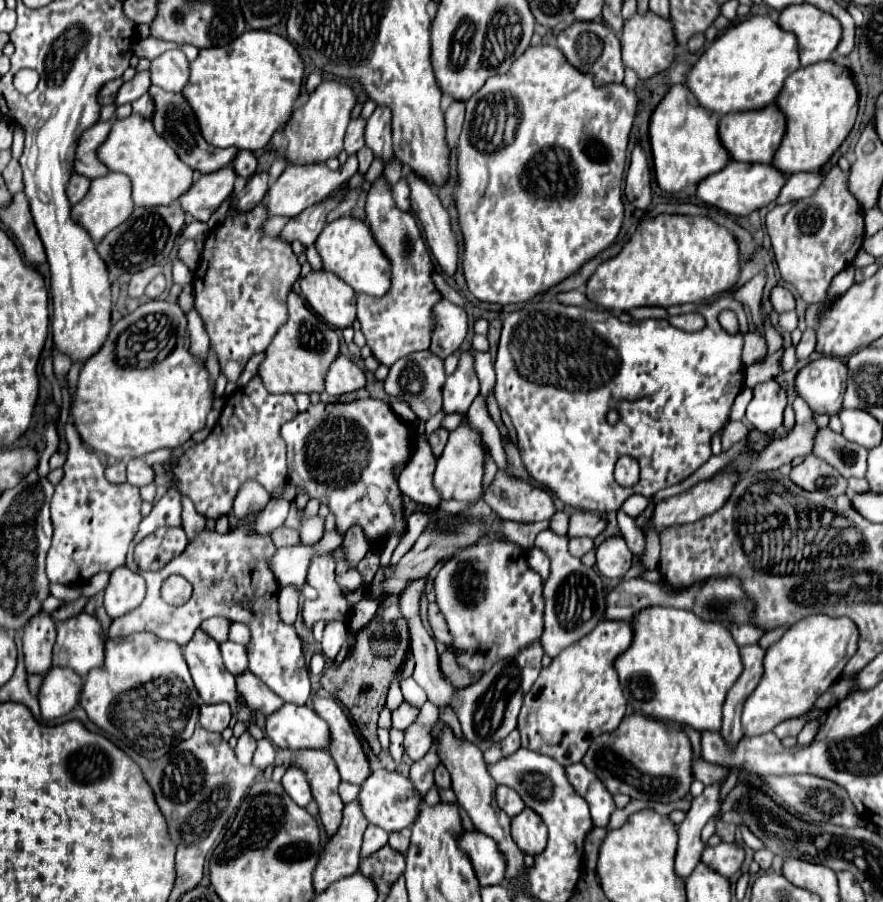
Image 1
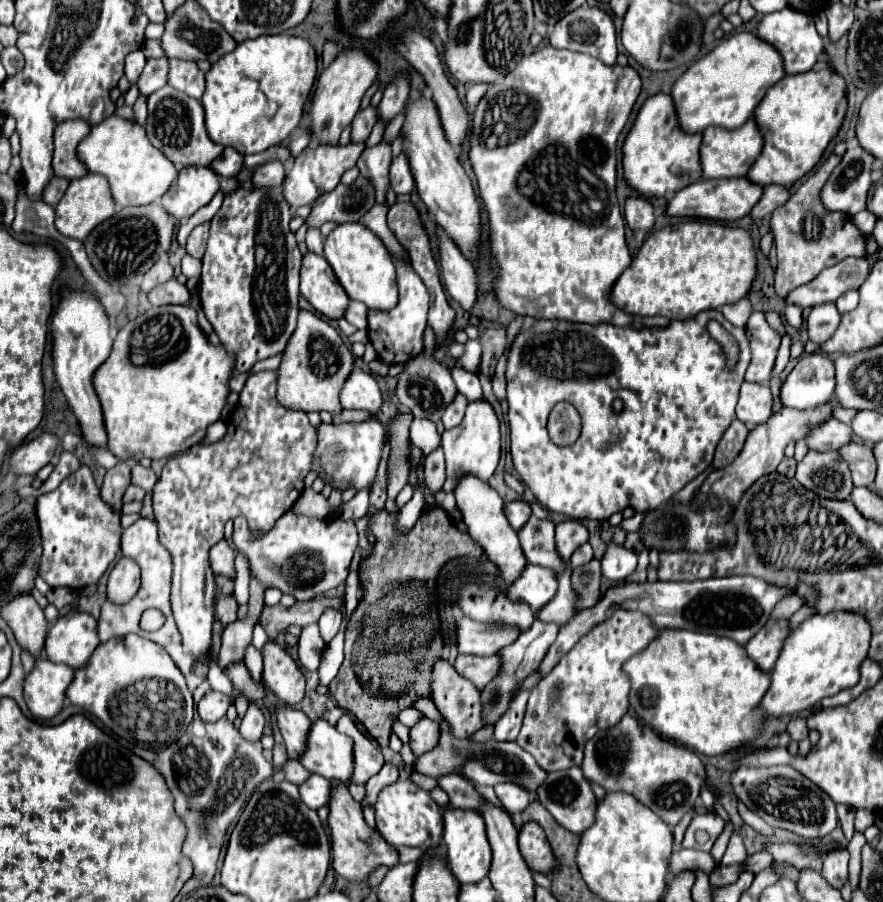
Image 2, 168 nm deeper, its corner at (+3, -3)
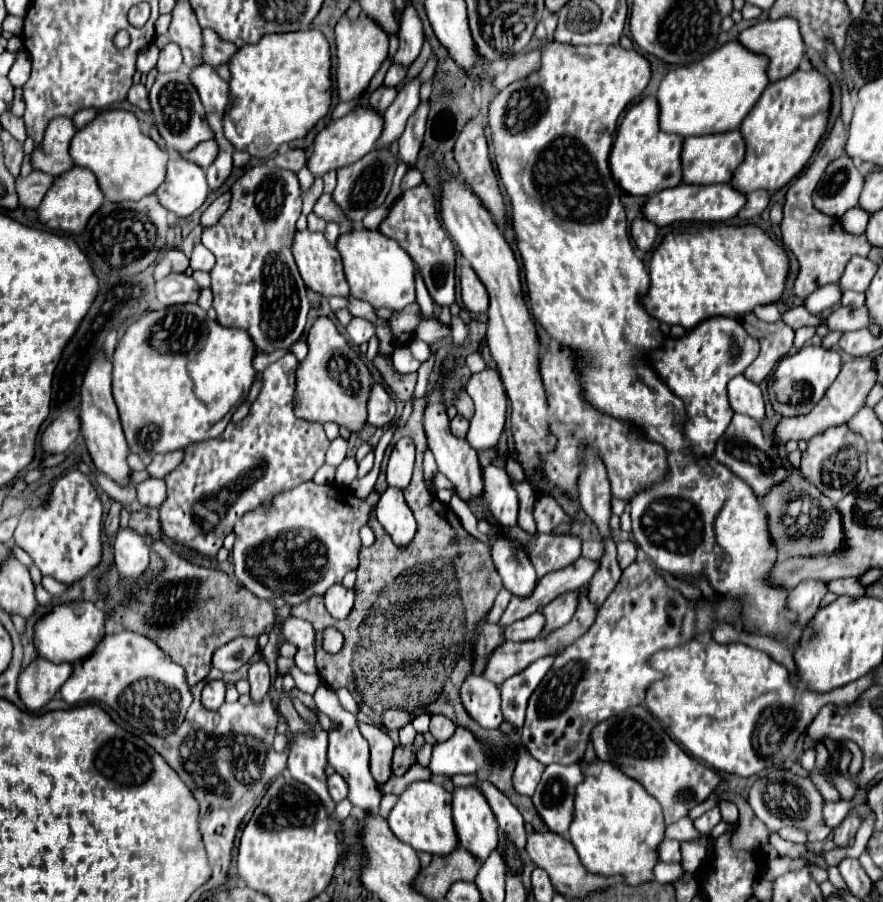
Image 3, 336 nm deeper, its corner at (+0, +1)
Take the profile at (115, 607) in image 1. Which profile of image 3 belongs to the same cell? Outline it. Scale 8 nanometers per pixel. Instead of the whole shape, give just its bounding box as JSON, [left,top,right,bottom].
[115,528,149,578]

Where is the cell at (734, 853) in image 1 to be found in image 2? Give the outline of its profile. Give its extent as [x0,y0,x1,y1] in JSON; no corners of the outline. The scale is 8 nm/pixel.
[668,850,716,876]

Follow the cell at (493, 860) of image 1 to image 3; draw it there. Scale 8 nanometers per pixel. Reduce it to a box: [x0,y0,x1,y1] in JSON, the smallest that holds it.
[453,788,499,862]

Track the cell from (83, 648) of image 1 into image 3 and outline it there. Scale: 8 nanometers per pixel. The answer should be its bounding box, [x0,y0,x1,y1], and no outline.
[35,602,105,662]

